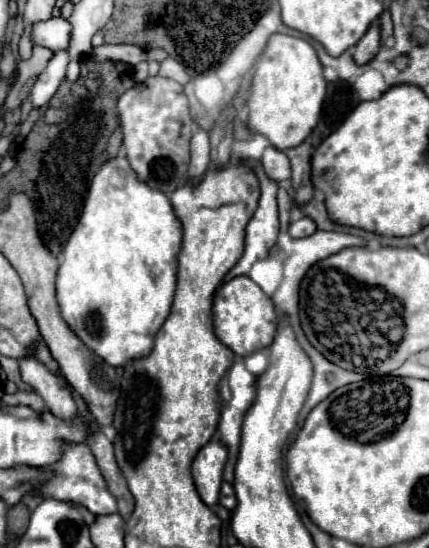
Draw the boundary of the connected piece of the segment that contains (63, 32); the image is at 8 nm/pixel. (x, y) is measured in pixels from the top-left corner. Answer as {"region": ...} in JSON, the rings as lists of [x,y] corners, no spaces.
{"region":[[[50,18],[46,22],[38,22],[32,30],[34,44],[46,46],[54,52],[66,50],[70,46],[70,34],[72,34],[72,24],[66,18]]]}

